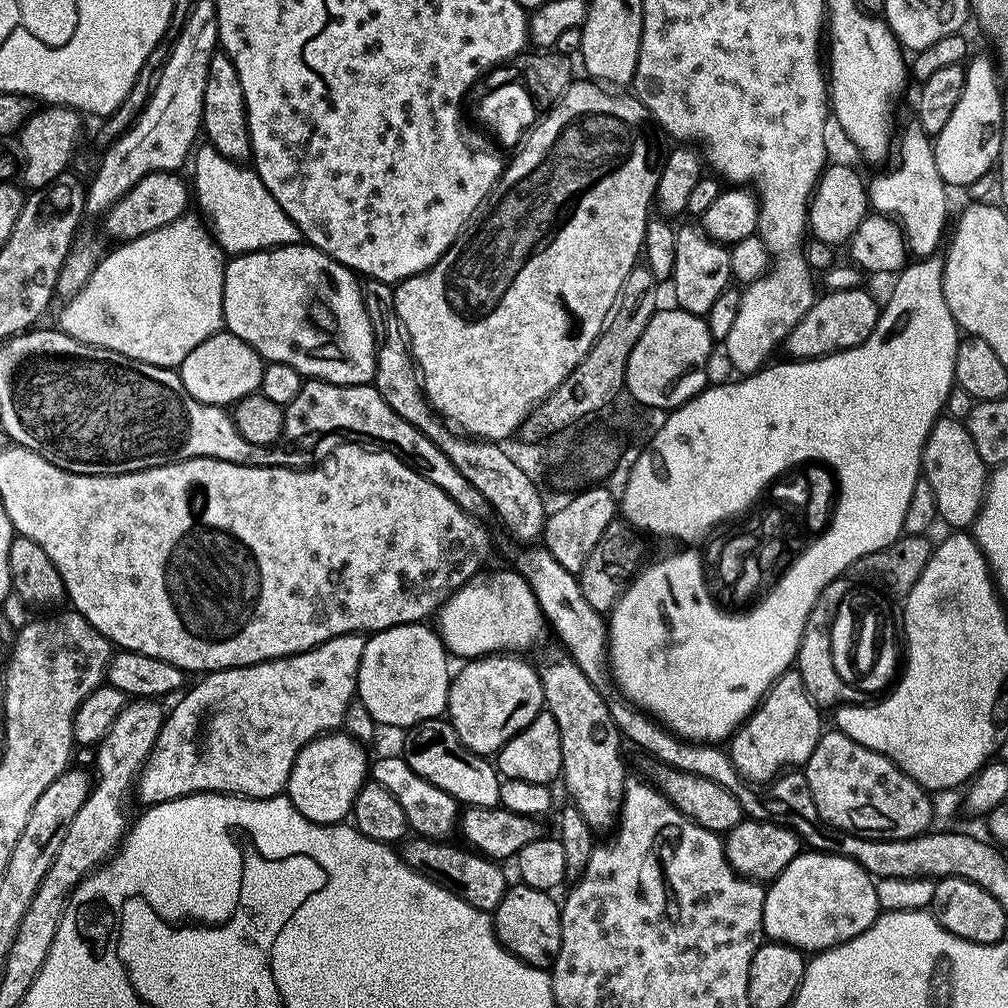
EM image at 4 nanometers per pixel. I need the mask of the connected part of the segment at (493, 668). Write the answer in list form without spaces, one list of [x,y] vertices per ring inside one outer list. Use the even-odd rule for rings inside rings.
[[[516,654],[490,655],[465,663],[465,668],[455,673],[446,716],[458,730],[458,738],[474,754],[495,757],[545,711],[541,673],[522,659]]]

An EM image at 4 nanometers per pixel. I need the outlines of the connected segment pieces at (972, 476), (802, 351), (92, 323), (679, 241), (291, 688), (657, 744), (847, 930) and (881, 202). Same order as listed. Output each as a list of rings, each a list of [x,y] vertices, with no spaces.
[[[941,418],[936,421],[928,444],[924,448],[923,479],[930,482],[934,498],[938,502],[939,519],[949,524],[952,530],[968,530],[980,517],[984,498],[988,495],[990,469],[982,462],[982,457],[970,438],[967,423]]]
[[[863,287],[841,292],[831,292],[821,295],[816,304],[808,311],[806,318],[794,326],[794,330],[784,341],[783,351],[788,351],[793,361],[824,360],[835,356],[837,352],[849,352],[861,348],[872,339],[874,330],[880,321],[882,304],[875,300],[870,293],[864,292]]]
[[[192,215],[105,255],[83,291],[65,305],[59,329],[83,344],[178,370],[194,349],[224,328],[228,260],[209,227]]]
[[[681,227],[676,233],[676,257],[670,281],[670,287],[676,291],[675,307],[682,312],[707,317],[708,312],[714,310],[714,302],[718,302],[733,283],[731,256],[725,245],[715,244],[699,227]]]
[[[357,634],[354,636],[339,636],[338,638],[334,638],[330,642],[326,642],[322,646],[318,646],[314,650],[310,650],[309,652],[303,652],[302,654],[298,654],[297,656],[287,656],[286,658],[282,658],[281,660],[267,660],[264,664],[255,664],[254,666],[250,666],[249,668],[229,668],[223,672],[214,672],[203,677],[204,680],[198,685],[194,690],[190,691],[178,704],[175,708],[173,714],[171,714],[165,719],[165,724],[163,729],[161,730],[161,734],[159,735],[159,740],[157,744],[155,744],[155,748],[149,757],[148,761],[145,764],[144,769],[139,775],[137,784],[136,784],[136,794],[138,792],[138,796],[142,803],[144,803],[145,807],[152,807],[154,805],[162,805],[166,802],[181,800],[182,797],[195,796],[200,795],[202,793],[214,793],[216,795],[227,795],[227,796],[241,796],[246,800],[273,800],[276,796],[283,796],[287,793],[288,790],[288,779],[290,778],[290,774],[294,770],[294,762],[298,758],[298,754],[307,746],[310,742],[314,742],[320,736],[326,736],[332,733],[335,733],[337,730],[343,729],[345,727],[345,716],[347,711],[350,710],[350,706],[353,701],[357,699],[357,688],[359,686],[359,668],[362,666],[363,655],[366,653],[368,640],[365,639],[363,635]]]
[[[627,703],[612,704],[612,717],[620,728],[621,737],[632,744],[637,744],[642,751],[653,756],[656,762],[686,774],[697,775],[698,778],[709,779],[718,786],[736,796],[741,804],[743,815],[749,821],[758,823],[777,824],[785,827],[799,836],[802,832],[812,832],[812,816],[818,814],[818,805],[814,802],[814,794],[810,794],[810,782],[806,782],[803,771],[792,770],[781,775],[775,782],[767,785],[766,790],[759,796],[755,787],[741,780],[738,770],[732,764],[731,755],[720,746],[701,746],[680,739],[673,732],[661,726],[649,713],[641,712],[639,708]]]
[[[813,850],[805,851],[794,858],[785,872],[773,880],[767,889],[763,935],[769,941],[788,944],[805,954],[819,954],[842,946],[858,938],[858,934],[866,934],[866,930],[870,930],[870,926],[874,926],[882,915],[876,886],[877,881],[850,857]]]
[[[916,134],[912,144],[905,146],[897,168],[868,184],[871,211],[891,218],[900,226],[908,251],[916,258],[935,256],[941,251],[940,242],[943,238],[945,241],[949,231],[948,195],[950,189],[936,165],[933,141],[923,134]]]

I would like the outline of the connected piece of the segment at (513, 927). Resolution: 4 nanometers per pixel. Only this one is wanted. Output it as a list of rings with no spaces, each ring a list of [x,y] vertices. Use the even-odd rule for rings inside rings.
[[[514,884],[494,913],[493,927],[500,944],[532,968],[551,969],[562,950],[562,910],[553,898],[551,893]]]

